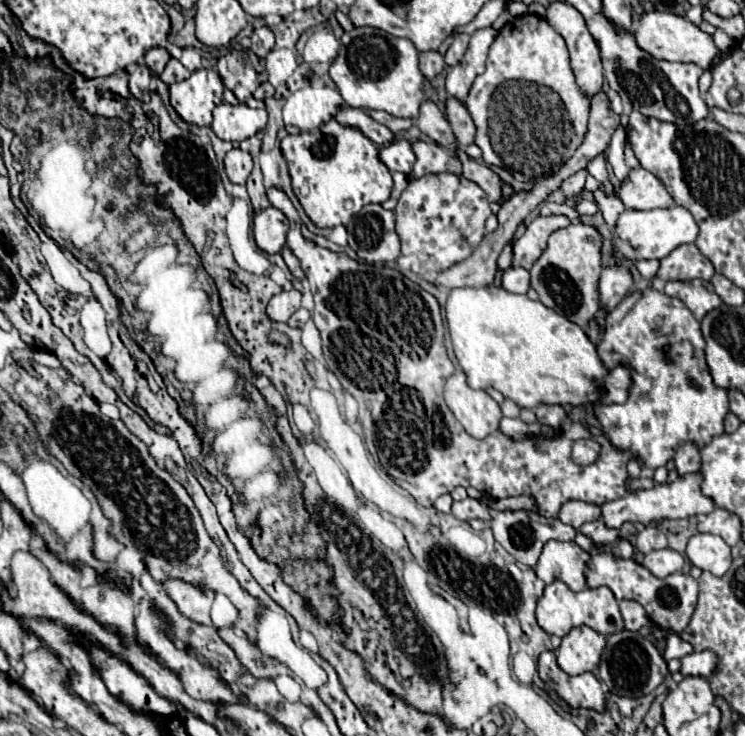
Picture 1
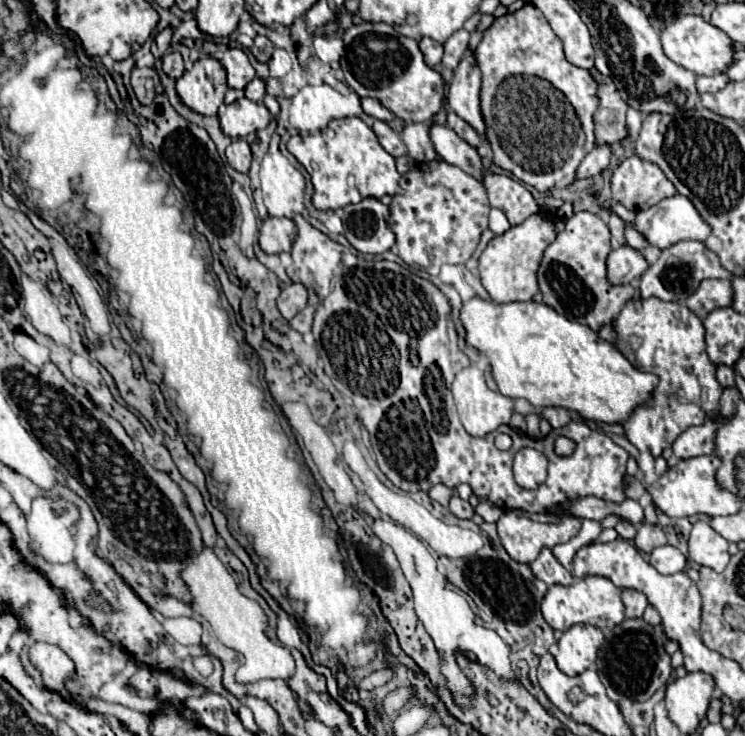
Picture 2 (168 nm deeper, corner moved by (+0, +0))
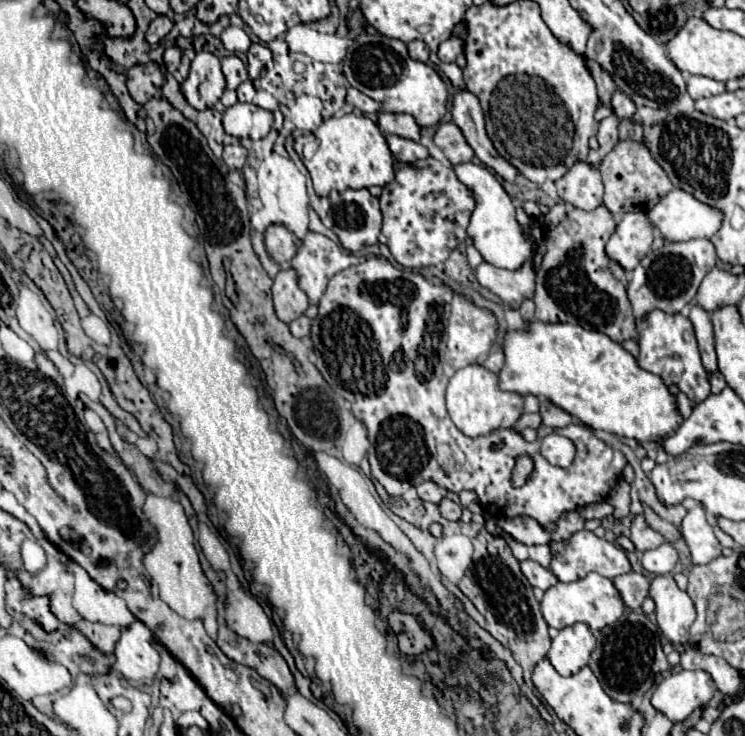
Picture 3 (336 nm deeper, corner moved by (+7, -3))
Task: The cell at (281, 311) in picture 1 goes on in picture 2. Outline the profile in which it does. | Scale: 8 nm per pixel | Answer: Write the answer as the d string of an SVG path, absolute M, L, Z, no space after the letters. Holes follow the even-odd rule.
M292 283L282 289L278 297L278 311L282 313L284 319L292 319L296 313L300 313L306 307L308 301L308 291L302 283Z

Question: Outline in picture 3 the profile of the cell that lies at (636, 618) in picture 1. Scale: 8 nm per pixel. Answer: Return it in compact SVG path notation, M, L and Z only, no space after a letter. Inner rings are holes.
M629 572L629 574L613 578L613 584L619 590L625 606L633 612L639 612L641 602L647 598L647 592L649 592L649 578L645 574Z

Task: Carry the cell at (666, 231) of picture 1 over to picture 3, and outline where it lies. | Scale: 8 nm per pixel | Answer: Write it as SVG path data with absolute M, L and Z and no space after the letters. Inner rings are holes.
M675 188L659 204L655 204L655 208L647 210L647 218L649 218L651 226L657 228L667 242L683 242L683 240L691 240L691 238L711 238L719 230L723 216L719 210L715 210L707 204L701 204L691 194Z

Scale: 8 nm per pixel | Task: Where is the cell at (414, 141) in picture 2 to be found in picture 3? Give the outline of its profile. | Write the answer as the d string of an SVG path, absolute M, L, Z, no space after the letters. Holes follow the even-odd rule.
M381 112L379 114L379 128L389 132L389 134L397 134L401 138L407 138L407 140L415 140L415 142L421 140L421 134L419 134L421 128L407 114L387 114L387 112Z

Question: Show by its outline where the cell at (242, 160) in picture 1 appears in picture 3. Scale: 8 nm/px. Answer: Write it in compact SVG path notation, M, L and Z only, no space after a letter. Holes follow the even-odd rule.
M225 146L225 150L223 150L223 160L225 160L225 164L227 164L229 168L241 170L243 164L245 164L245 160L247 160L247 154L245 154L245 150L243 150L241 146Z

